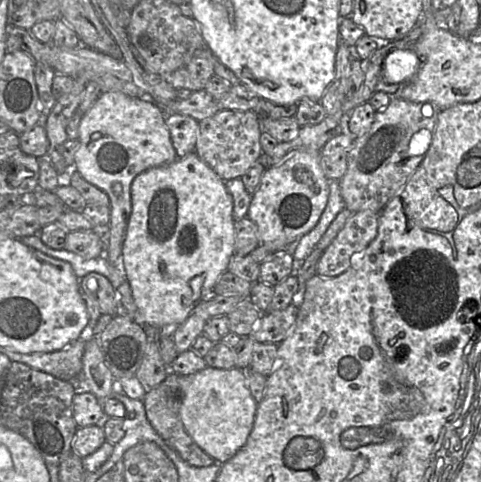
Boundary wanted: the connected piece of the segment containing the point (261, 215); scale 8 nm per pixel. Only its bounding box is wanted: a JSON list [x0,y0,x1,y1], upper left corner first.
[247,152,330,251]

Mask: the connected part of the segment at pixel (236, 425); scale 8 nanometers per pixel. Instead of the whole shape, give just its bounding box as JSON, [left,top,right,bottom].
[179,366,258,463]

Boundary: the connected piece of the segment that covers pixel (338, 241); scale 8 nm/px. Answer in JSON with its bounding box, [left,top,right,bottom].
[316,211,379,277]

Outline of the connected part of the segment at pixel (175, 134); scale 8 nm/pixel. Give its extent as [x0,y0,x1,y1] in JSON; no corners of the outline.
[165,113,199,159]

